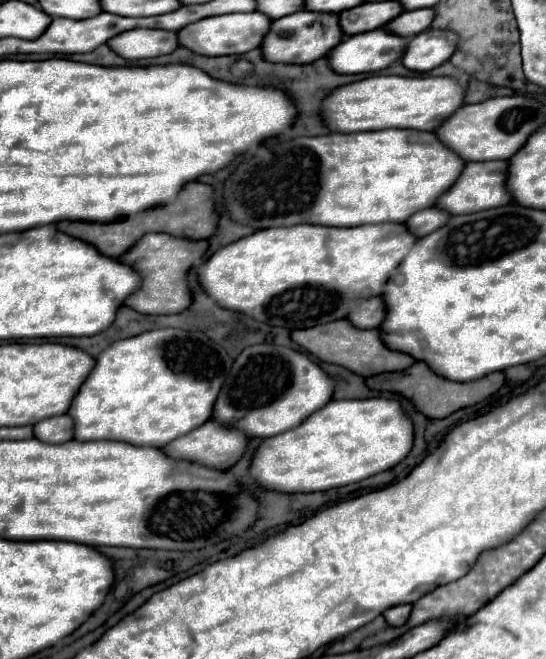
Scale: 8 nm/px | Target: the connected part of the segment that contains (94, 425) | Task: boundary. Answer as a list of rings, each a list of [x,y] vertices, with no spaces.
[[[160,328],[142,332],[138,336],[116,340],[96,358],[96,364],[84,384],[78,388],[68,414],[74,420],[76,440],[118,440],[132,446],[160,448],[164,442],[172,442],[180,434],[188,434],[196,426],[202,426],[212,416],[212,402],[220,392],[226,372],[232,368],[232,358],[226,350],[208,340],[202,332],[186,332],[180,328]]]

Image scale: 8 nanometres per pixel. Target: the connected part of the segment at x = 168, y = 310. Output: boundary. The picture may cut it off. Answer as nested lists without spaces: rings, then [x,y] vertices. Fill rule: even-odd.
[[[146,234],[142,236],[136,246],[132,246],[128,252],[124,252],[118,260],[122,264],[132,266],[140,278],[142,284],[136,292],[132,292],[126,298],[126,306],[140,312],[140,314],[178,314],[190,306],[190,292],[186,284],[186,272],[190,268],[190,262],[204,256],[208,248],[208,240],[186,240],[186,238],[174,238],[170,234]]]

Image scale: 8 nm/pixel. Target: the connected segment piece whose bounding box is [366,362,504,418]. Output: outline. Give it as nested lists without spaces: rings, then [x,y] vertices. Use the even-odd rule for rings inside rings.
[[[414,362],[412,366],[408,366],[402,372],[376,374],[376,376],[366,378],[366,386],[370,390],[386,390],[386,392],[402,394],[404,398],[408,398],[414,404],[414,408],[418,412],[422,412],[428,418],[446,418],[452,412],[456,412],[460,408],[466,408],[466,406],[472,406],[472,404],[484,400],[486,396],[494,394],[502,384],[504,384],[504,374],[502,372],[488,374],[488,376],[484,376],[480,380],[472,380],[472,382],[450,382],[450,380],[444,380],[444,378],[436,376],[424,362]]]

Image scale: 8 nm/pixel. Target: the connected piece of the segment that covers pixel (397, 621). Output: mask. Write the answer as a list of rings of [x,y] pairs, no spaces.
[[[400,604],[400,606],[394,606],[394,608],[390,608],[388,612],[384,612],[384,618],[386,618],[386,622],[388,622],[390,626],[401,627],[407,622],[410,612],[412,612],[412,606]]]

